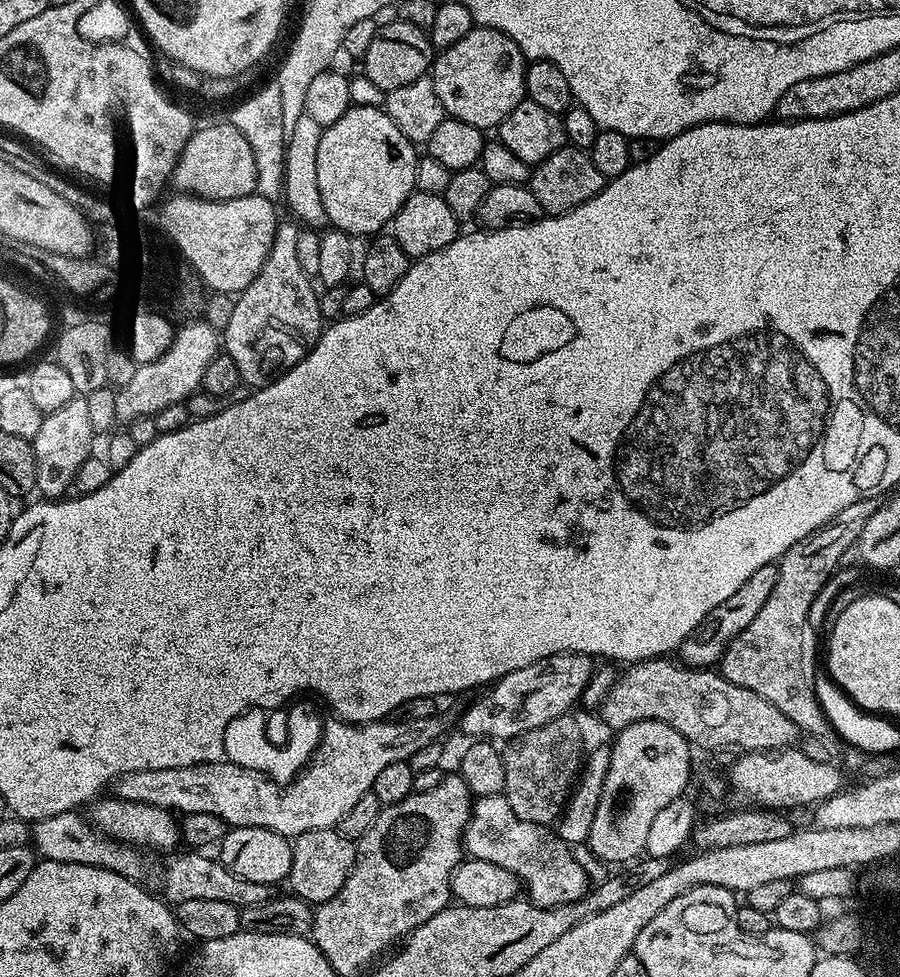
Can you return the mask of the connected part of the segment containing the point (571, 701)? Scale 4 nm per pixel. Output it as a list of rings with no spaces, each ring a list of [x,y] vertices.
[[[577,652],[554,654],[530,666],[522,666],[522,670],[514,670],[491,685],[485,691],[488,693],[478,697],[464,713],[461,711],[458,728],[472,736],[468,738],[507,742],[526,734],[526,730],[546,726],[546,722],[573,711],[572,707],[583,697],[593,671],[593,657]]]

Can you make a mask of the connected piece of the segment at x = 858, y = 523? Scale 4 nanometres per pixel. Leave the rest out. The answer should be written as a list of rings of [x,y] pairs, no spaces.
[[[859,500],[846,506],[834,519],[826,521],[818,530],[806,534],[776,564],[778,582],[762,610],[754,617],[754,622],[746,626],[730,643],[720,657],[718,671],[734,686],[742,686],[758,698],[766,698],[770,706],[782,710],[790,722],[804,736],[817,736],[832,750],[842,744],[842,739],[832,729],[818,696],[813,680],[816,668],[816,638],[818,632],[811,628],[810,605],[827,580],[839,568],[839,559],[845,549],[857,543],[862,534],[862,526],[880,509],[881,501]]]

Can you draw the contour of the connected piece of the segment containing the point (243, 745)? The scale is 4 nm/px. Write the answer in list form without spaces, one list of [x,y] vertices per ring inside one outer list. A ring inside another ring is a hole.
[[[302,702],[298,706],[298,724],[290,738],[290,742],[282,748],[270,740],[268,734],[267,711],[261,708],[249,708],[236,715],[227,723],[223,750],[225,759],[243,769],[254,769],[255,772],[268,774],[276,784],[291,784],[311,760],[320,744],[324,718],[310,702]]]

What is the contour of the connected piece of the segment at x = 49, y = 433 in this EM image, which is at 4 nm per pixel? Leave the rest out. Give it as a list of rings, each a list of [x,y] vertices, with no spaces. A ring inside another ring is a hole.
[[[84,398],[66,402],[66,406],[45,415],[42,427],[31,441],[38,466],[36,486],[41,497],[63,497],[67,493],[64,491],[75,485],[78,466],[82,466],[82,462],[93,455],[92,439],[94,433],[90,426],[89,407]]]

